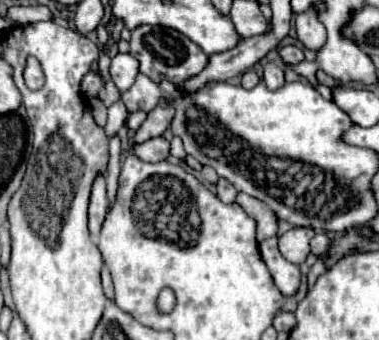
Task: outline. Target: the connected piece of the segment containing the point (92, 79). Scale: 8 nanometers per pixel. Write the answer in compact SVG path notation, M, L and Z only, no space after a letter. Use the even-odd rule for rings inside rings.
M90 71L82 79L80 89L85 98L96 97L104 87L103 79L97 72Z

